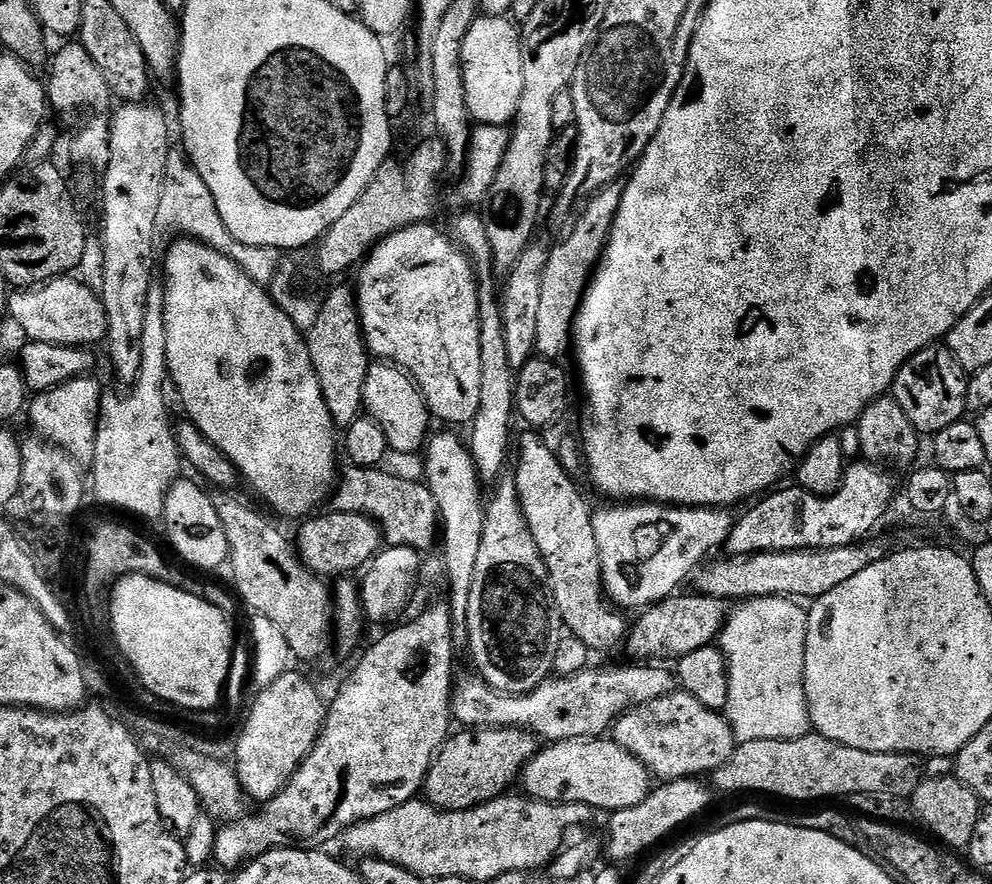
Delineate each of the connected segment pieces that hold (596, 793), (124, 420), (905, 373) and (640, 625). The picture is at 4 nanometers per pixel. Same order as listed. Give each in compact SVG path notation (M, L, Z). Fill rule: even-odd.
M611 738L562 740L541 747L524 767L523 784L523 791L533 800L545 800L551 804L585 804L593 810L600 811L601 808L604 814L638 806L654 788L646 766Z
M154 286L150 290L150 294L146 298L146 319L142 325L142 367L138 369L138 378L124 391L126 393L120 394L118 392L105 391L100 397L100 412L99 424L96 427L95 436L95 450L94 458L90 461L90 468L92 468L92 476L90 472L90 482L94 484L94 494L98 501L108 505L124 508L134 514L144 516L146 518L161 519L164 513L165 495L172 488L172 485L179 477L178 470L182 468L182 457L177 446L175 429L172 421L170 422L170 414L166 404L166 392L164 390L164 383L169 383L170 377L168 375L168 355L166 354L166 330L164 329L164 289L160 286Z
M934 343L914 354L902 365L894 378L890 395L898 402L898 406L902 406L902 410L906 410L906 418L910 418L917 432L935 434L946 430L946 426L954 426L954 422L965 419L968 412L967 385L968 376L954 354L946 346Z
M673 594L645 608L631 625L626 649L636 662L675 662L694 650L715 645L730 615L729 601L699 594L680 596ZM669 660L669 661L668 661Z

